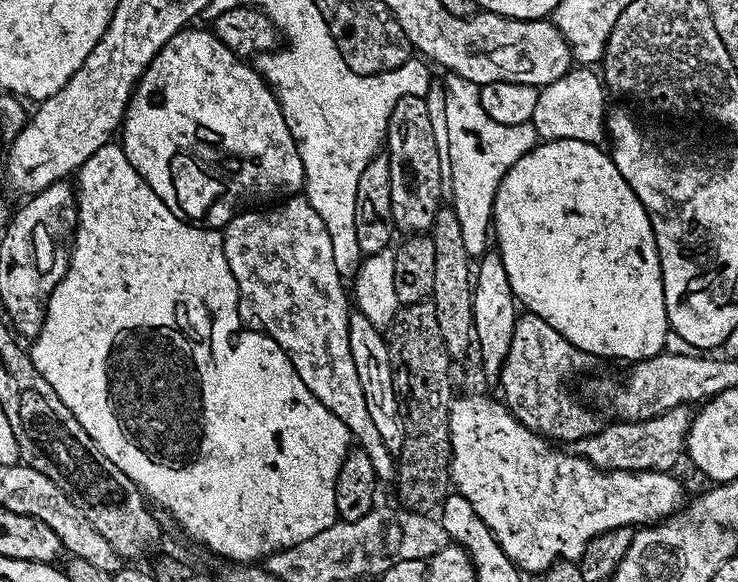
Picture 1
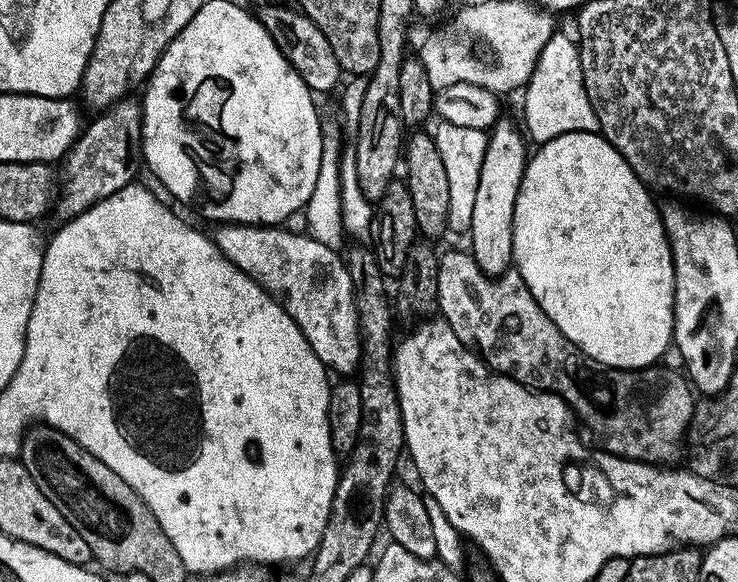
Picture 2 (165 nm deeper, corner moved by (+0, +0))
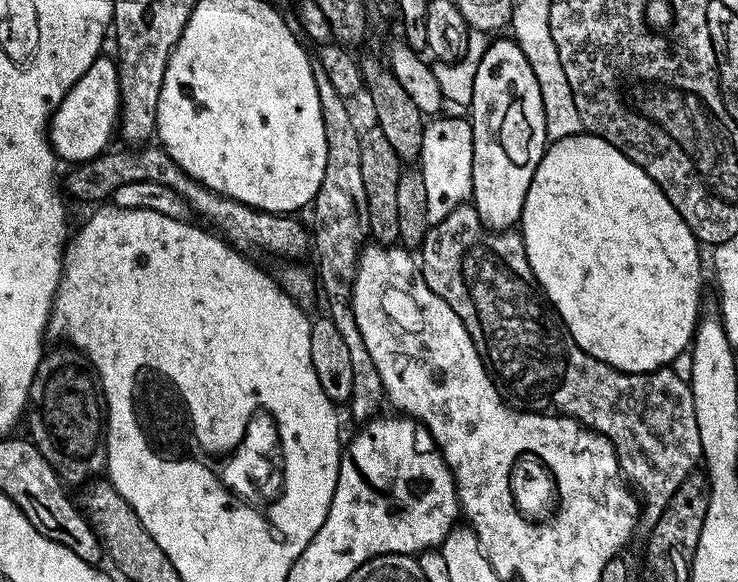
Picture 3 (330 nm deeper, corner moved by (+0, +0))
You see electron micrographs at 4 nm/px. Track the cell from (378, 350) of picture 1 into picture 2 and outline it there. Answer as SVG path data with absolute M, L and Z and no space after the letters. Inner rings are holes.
M221 223L214 239L218 250L234 266L238 266L252 280L257 280L266 291L277 298L282 297L282 305L294 318L302 330L306 342L314 350L325 368L336 374L352 374L360 367L360 327L354 302L352 279L345 257L337 249L322 246L314 237L307 234L299 236L296 232L287 232L284 226L257 226L254 224Z

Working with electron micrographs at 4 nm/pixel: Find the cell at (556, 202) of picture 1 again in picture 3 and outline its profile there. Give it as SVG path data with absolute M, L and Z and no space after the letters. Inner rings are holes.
M579 134L551 141L544 149L544 157L538 162L538 170L534 170L530 190L526 190L526 202L522 206L518 231L524 237L526 258L530 262L532 273L536 275L536 281L540 283L549 305L567 328L569 336L583 352L606 362L611 368L617 368L619 372L656 372L659 368L669 367L673 363L671 360L678 359L683 352L685 355L702 315L700 309L700 291L704 288L704 272L700 269L702 245L690 230L690 226L686 226L682 214L674 210L670 198L662 194L654 178L650 178L650 174L646 174L642 166L630 162L626 154L610 146L610 142L606 142L601 136L591 134Z

